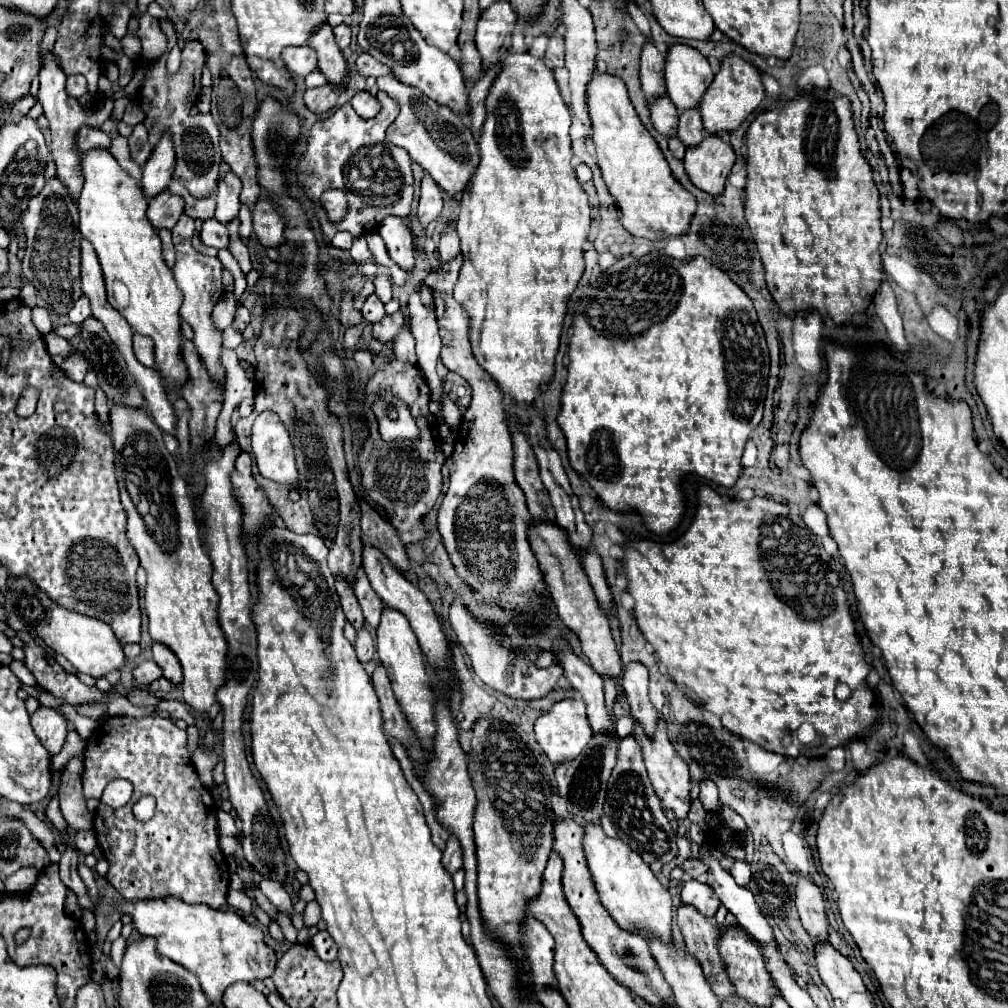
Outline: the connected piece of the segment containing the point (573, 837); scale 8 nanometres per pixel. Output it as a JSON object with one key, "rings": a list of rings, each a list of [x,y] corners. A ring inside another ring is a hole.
{"rings":[[[574,819],[554,821],[554,851],[558,851],[560,857],[564,859],[564,875],[562,875],[564,895],[582,925],[586,943],[598,955],[600,963],[614,975],[614,979],[620,981],[622,985],[626,985],[628,989],[632,989],[634,995],[642,997],[644,1001],[648,1001],[654,1007],[660,1007],[664,1001],[674,1003],[672,991],[670,991],[668,983],[664,983],[660,969],[656,967],[656,961],[652,959],[646,939],[640,933],[624,931],[612,919],[612,915],[608,915],[608,911],[604,911],[604,905],[600,903],[600,895],[596,895],[596,887],[592,883],[588,863],[584,859],[582,839],[584,839],[584,827],[580,823],[576,823]]]}

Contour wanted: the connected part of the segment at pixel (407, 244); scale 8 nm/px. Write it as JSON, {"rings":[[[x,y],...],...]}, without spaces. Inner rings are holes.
{"rings":[[[388,217],[384,219],[384,223],[380,223],[378,233],[384,239],[386,249],[390,257],[394,259],[394,263],[398,263],[402,269],[412,269],[414,267],[414,255],[412,255],[414,237],[408,223],[404,223],[404,219]]]}

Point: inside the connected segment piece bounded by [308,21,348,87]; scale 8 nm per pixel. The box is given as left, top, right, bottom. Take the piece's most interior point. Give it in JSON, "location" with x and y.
{"location":[330,61]}

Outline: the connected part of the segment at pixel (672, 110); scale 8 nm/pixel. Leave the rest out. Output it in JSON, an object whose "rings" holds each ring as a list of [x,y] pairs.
{"rings":[[[660,95],[660,99],[656,99],[656,103],[648,103],[650,109],[650,119],[652,125],[658,133],[670,137],[676,135],[676,127],[678,127],[678,109],[676,105],[668,99],[668,95]]]}

